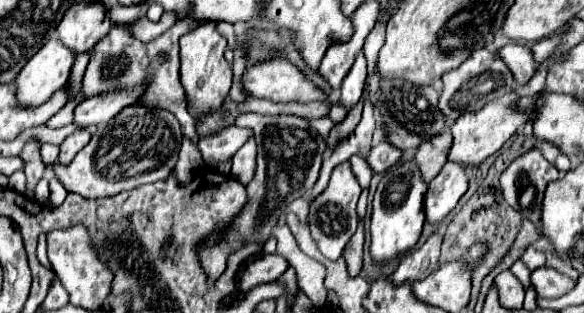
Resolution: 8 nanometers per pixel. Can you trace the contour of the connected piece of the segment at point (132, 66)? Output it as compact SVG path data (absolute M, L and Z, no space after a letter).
M185 17L185 19L179 19L163 35L155 37L149 43L143 43L137 37L133 37L133 31L131 31L133 25L115 23L111 27L111 33L103 37L91 51L91 61L83 77L83 95L93 97L93 95L107 93L109 89L129 89L129 85L137 85L141 77L149 77L151 83L149 83L149 89L145 89L141 101L145 105L159 105L160 108L175 113L175 117L184 125L185 136L197 144L199 137L196 133L196 121L187 110L187 97L179 81L179 39L185 33L191 33L193 29L197 29L197 25L199 21Z

